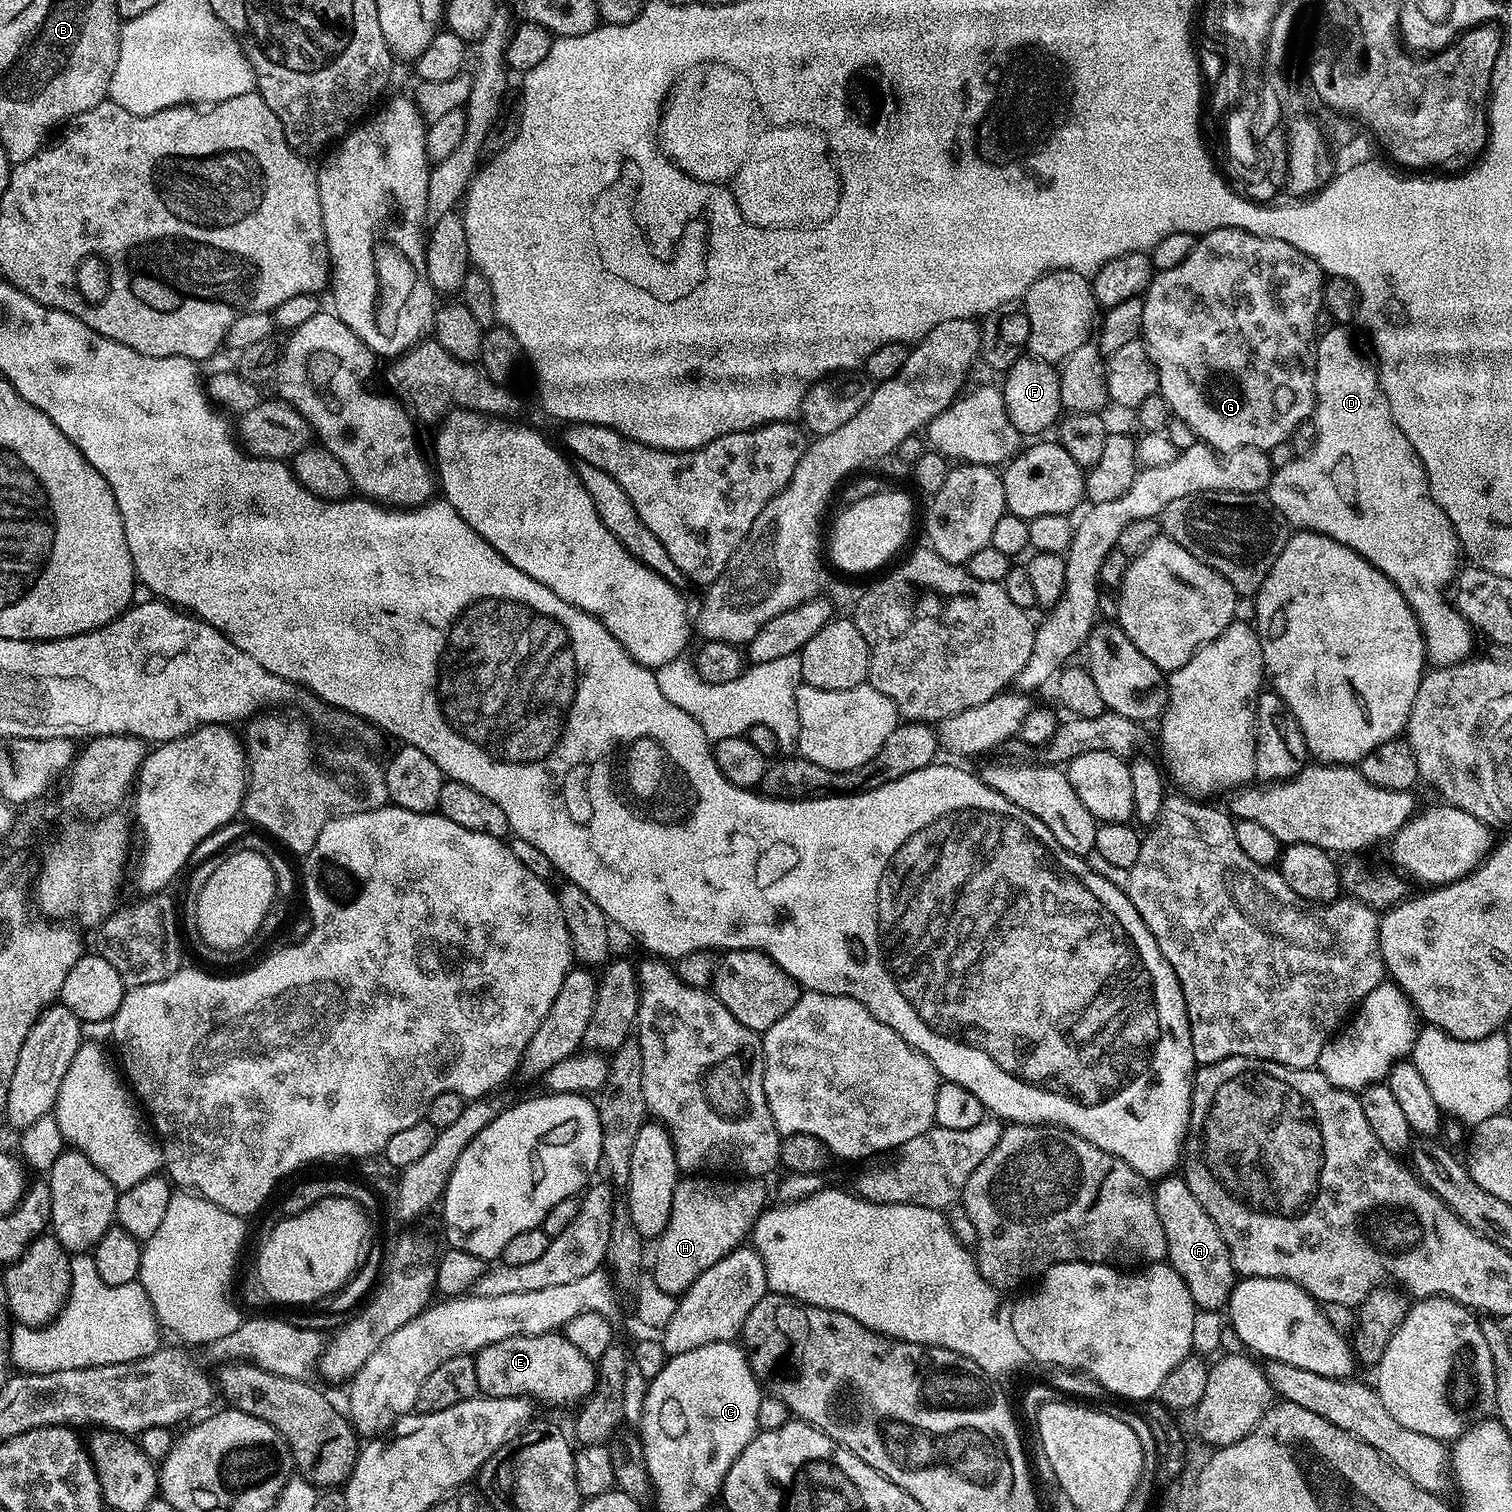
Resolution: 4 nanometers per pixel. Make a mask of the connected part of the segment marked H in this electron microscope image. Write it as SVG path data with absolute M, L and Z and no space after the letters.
M688 1174L683 1178L676 1181L676 1189L674 1190L674 1202L670 1206L670 1222L666 1222L664 1231L660 1233L656 1244L656 1261L653 1262L652 1267L650 1264L650 1273L654 1278L654 1281L661 1287L662 1290L668 1295L672 1295L675 1298L688 1291L688 1287L691 1286L697 1278L706 1270L710 1270L710 1266L714 1266L722 1259L726 1254L730 1254L734 1249L741 1247L749 1239L752 1228L756 1224L756 1220L760 1217L761 1213L765 1211L768 1196L770 1200L770 1188L764 1185L765 1181L760 1178L713 1178L708 1174Z

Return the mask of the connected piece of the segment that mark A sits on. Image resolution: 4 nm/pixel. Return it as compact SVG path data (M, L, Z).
M1169 1174L1154 1184L1152 1193L1154 1210L1158 1210L1158 1222L1162 1222L1162 1231L1166 1234L1166 1260L1172 1269L1186 1282L1190 1298L1194 1298L1197 1309L1214 1312L1223 1309L1232 1296L1232 1289L1238 1279L1232 1263L1230 1250L1214 1226L1214 1218L1202 1210L1202 1202L1190 1194L1183 1175Z

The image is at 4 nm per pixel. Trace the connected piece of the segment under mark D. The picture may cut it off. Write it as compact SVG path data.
M1335 326L1316 341L1316 445L1309 456L1295 457L1288 466L1273 471L1266 489L1267 498L1293 529L1322 532L1350 546L1350 550L1382 570L1382 574L1402 590L1406 602L1415 610L1424 631L1427 659L1436 666L1460 664L1473 655L1474 632L1446 601L1445 595L1442 596L1462 560L1460 540L1430 494L1426 470L1414 446L1410 446L1406 434L1398 430L1390 414L1390 402L1386 402L1380 389L1377 369L1364 361L1348 331L1347 327Z

